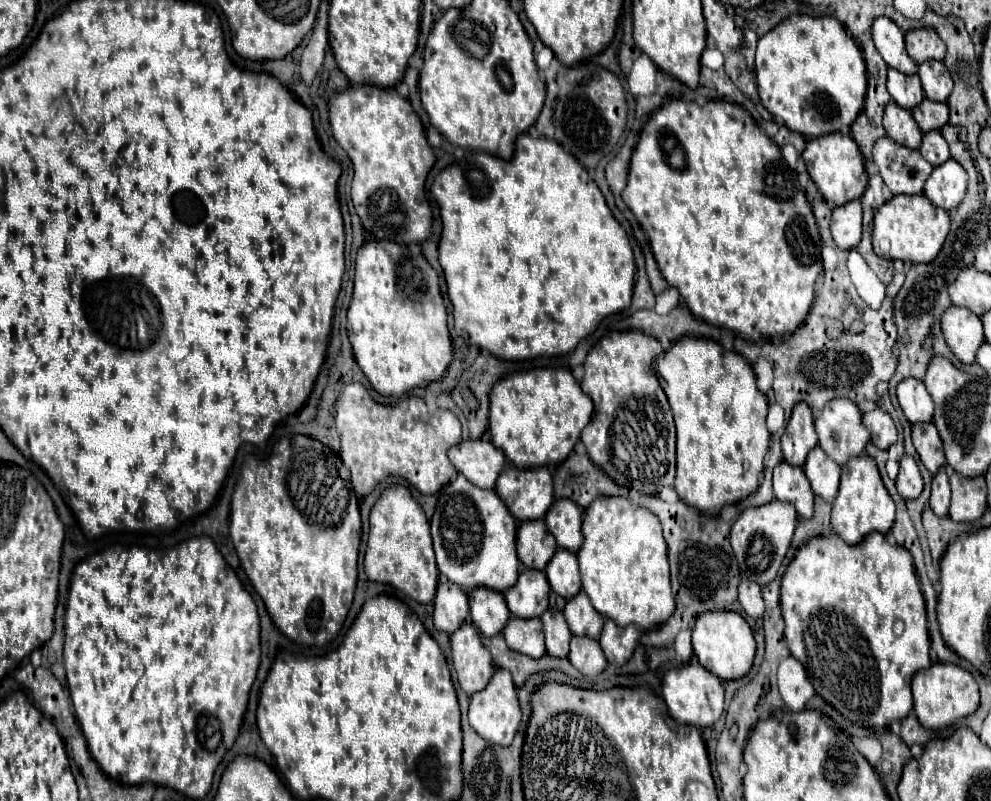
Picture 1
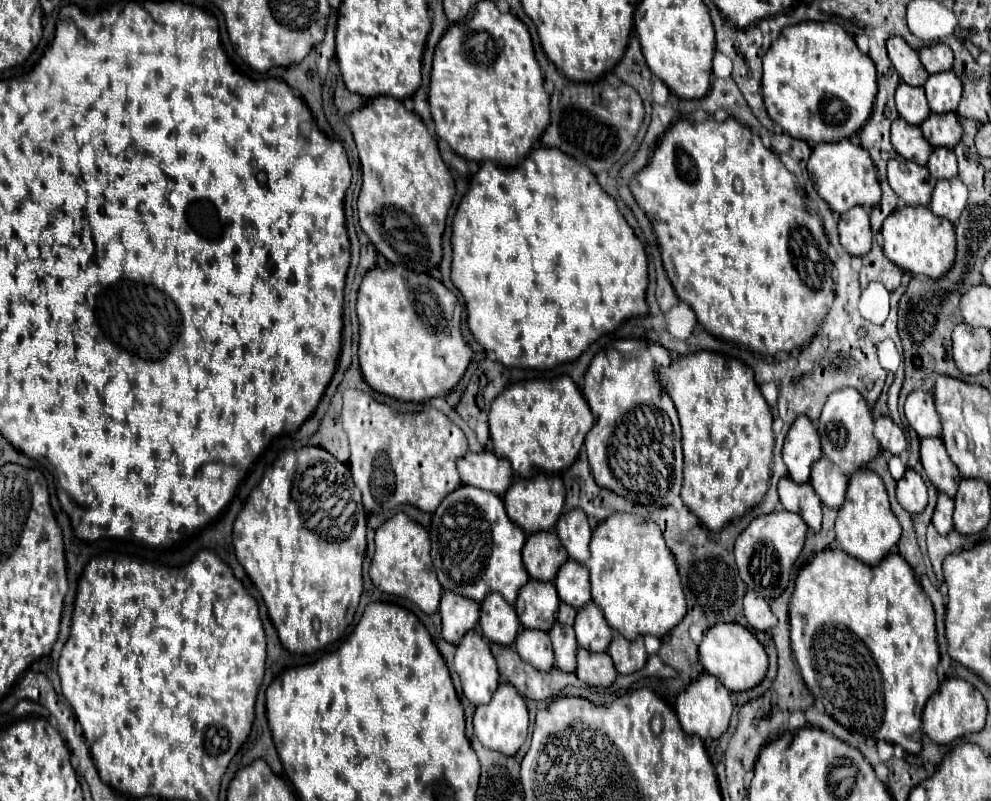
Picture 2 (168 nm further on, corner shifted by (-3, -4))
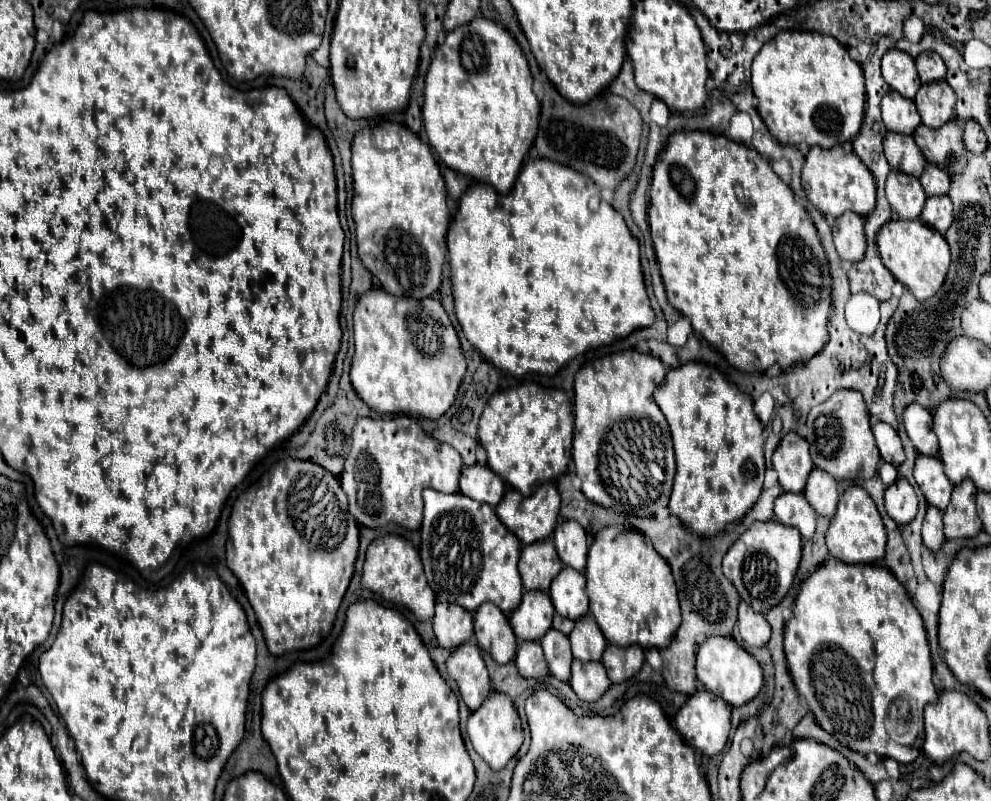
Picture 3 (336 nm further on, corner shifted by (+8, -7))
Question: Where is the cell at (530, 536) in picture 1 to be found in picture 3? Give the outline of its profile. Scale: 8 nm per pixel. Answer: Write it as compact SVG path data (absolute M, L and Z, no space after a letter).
M541 541L541 543L531 543L529 547L521 547L519 573L521 573L523 587L527 591L531 589L547 591L553 577L561 569L563 563L551 541Z

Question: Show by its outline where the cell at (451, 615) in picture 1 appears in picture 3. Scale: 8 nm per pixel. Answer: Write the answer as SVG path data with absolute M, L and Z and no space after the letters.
M437 603L433 631L437 643L445 649L455 649L461 643L467 643L473 635L473 613L457 607L455 603Z

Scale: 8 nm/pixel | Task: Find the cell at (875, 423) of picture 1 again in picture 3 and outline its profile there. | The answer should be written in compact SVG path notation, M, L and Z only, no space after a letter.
M873 423L871 427L873 431L873 437L877 441L877 447L879 447L879 453L881 453L881 459L891 463L891 465L901 465L905 461L905 453L903 453L903 447L901 447L901 439L897 435L897 431L893 427L889 427L887 423Z

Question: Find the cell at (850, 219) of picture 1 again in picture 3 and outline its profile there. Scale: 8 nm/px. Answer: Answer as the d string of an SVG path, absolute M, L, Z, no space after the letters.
M845 213L839 219L835 219L833 243L843 261L849 261L849 263L859 261L865 253L863 217L857 213Z

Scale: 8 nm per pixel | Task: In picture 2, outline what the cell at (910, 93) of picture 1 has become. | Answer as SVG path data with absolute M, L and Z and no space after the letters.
M900 82L896 88L896 108L898 114L914 126L922 124L930 114L924 88L914 88L904 82Z

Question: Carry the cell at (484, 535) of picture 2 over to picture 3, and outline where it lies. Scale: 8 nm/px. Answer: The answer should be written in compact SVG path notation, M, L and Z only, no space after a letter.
M423 491L425 515L421 523L421 561L437 599L475 611L481 603L497 603L509 613L521 601L523 587L517 575L519 539L497 519L495 507L477 503L461 493Z

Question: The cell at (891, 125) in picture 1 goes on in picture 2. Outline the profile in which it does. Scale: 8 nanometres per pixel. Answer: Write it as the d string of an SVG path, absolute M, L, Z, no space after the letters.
M898 118L892 122L890 138L892 138L892 146L894 146L896 154L900 154L906 160L912 160L920 166L926 166L932 146L928 144L928 140L924 140L918 126L912 126L904 118Z

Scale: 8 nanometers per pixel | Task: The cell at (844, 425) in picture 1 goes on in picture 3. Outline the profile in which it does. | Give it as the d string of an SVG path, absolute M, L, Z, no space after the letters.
M853 389L835 391L825 403L813 407L807 417L807 443L815 467L833 475L835 479L869 479L877 473L881 461L875 439L871 435L869 411L863 395Z

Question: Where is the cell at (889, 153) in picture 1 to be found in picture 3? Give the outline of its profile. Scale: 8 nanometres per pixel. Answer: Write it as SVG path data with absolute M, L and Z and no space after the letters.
M891 169L885 181L885 193L891 209L899 219L919 219L927 195L921 191L917 177Z

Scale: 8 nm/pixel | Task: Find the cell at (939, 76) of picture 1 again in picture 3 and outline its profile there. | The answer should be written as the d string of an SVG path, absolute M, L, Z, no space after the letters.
M945 79L937 83L925 83L915 95L915 105L921 115L923 125L941 127L949 119L953 119L955 95L953 89L945 83Z

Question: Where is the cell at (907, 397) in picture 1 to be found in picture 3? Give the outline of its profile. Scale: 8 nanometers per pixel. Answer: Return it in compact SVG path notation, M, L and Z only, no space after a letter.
M911 403L903 411L903 425L919 453L937 455L939 445L937 445L937 435L933 431L931 411L925 411L925 407L917 407L917 403Z

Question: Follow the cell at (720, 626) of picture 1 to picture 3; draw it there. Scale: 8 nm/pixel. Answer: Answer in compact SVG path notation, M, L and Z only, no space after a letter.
M709 637L701 643L697 649L697 679L707 691L713 691L733 707L751 701L763 687L763 671L759 663L733 637Z

